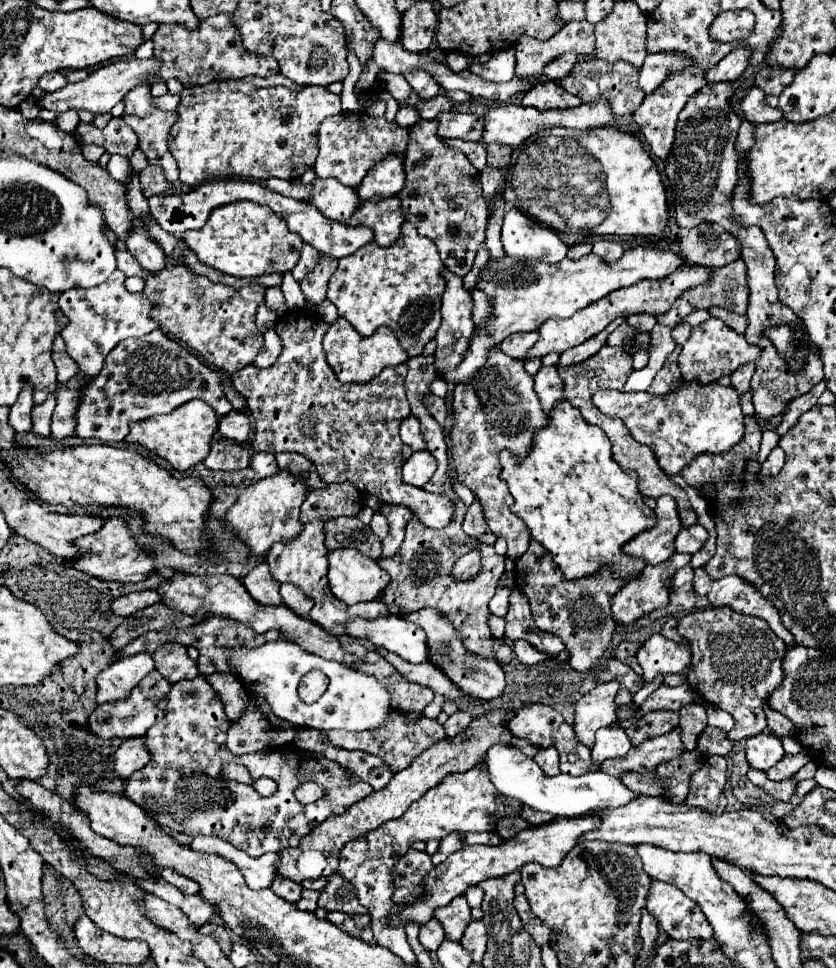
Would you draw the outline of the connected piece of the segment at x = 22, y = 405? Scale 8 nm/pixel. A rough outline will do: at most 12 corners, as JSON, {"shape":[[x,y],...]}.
{"shape":[[24,387],[10,407],[10,425],[16,433],[32,429],[32,387]]}

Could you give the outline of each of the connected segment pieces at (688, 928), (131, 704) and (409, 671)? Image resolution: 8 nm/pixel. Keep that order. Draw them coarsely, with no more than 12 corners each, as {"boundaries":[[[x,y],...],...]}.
{"boundaries":[[[652,881],[646,907],[670,939],[712,937],[702,909]],[[152,671],[126,701],[88,717],[102,739],[132,739],[164,717],[156,701],[170,683]],[[384,649],[378,653],[404,679],[448,699],[464,693],[430,661],[408,663]]]}

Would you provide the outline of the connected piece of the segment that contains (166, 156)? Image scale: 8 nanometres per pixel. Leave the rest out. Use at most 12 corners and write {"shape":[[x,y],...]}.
{"shape":[[150,85],[124,97],[126,123],[138,133],[150,165],[170,183],[178,167],[166,137],[178,113],[152,103]]}

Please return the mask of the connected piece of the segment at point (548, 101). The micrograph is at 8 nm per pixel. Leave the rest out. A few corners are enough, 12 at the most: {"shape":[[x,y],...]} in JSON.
{"shape":[[558,83],[536,85],[522,99],[538,111],[582,105]]}

